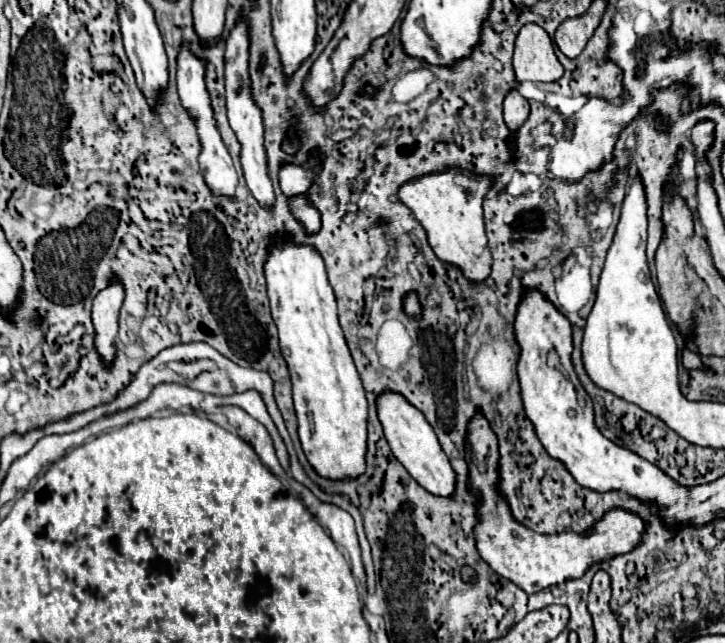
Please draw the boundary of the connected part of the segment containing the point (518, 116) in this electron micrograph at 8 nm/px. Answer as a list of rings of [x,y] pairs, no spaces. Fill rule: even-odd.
[[[512,89],[504,99],[504,123],[512,131],[512,135],[508,137],[508,147],[512,151],[516,151],[516,131],[528,119],[528,115],[530,115],[528,101],[518,93],[518,89]]]

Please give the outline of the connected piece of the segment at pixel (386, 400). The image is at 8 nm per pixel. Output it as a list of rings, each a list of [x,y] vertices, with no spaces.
[[[384,393],[378,397],[378,419],[384,427],[386,441],[394,453],[394,457],[406,467],[406,471],[432,495],[450,497],[456,489],[456,471],[452,469],[446,453],[442,451],[438,437],[424,415],[410,405],[398,393]]]

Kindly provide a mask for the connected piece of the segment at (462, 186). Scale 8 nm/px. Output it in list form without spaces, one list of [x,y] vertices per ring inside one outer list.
[[[444,169],[440,173],[414,177],[398,189],[398,199],[414,211],[418,223],[426,229],[428,243],[438,259],[458,265],[470,281],[484,281],[490,275],[492,257],[486,247],[482,199],[492,185],[492,175],[476,175],[466,169]]]

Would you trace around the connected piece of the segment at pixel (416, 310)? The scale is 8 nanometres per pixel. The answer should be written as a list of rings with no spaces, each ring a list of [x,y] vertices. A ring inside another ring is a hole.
[[[410,293],[406,299],[404,299],[404,311],[408,313],[408,315],[412,315],[412,317],[420,317],[420,311],[422,311],[422,307],[420,307],[420,303],[418,303],[418,297],[414,295],[414,293]]]

